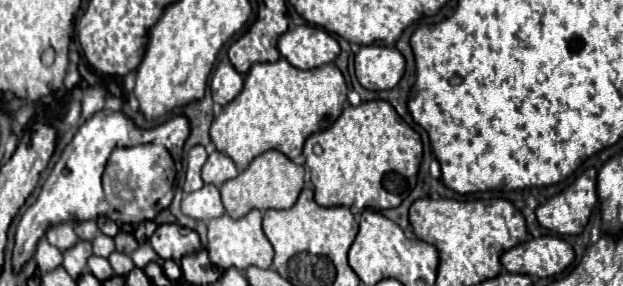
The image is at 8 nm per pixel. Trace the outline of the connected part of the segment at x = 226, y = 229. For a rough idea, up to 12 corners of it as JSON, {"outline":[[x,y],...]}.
{"outline":[[261,211],[207,225],[207,253],[221,269],[269,269],[273,247]]}

